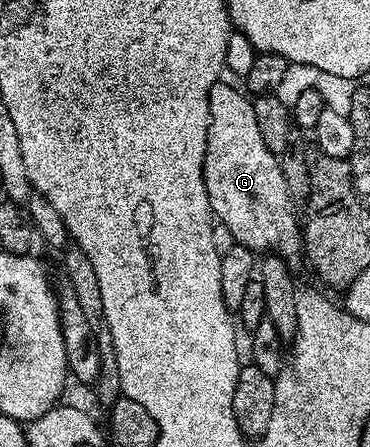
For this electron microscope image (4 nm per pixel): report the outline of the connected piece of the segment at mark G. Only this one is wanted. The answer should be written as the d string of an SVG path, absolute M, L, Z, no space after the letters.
M214 84L208 92L208 138L204 156L208 206L212 208L215 220L228 228L237 246L245 245L240 246L245 250L264 249L260 251L271 251L289 263L295 262L295 257L299 258L302 253L302 225L298 213L296 217L292 210L294 202L286 187L286 179L282 176L279 156L266 147L266 139L262 139L262 131L258 131L258 119L254 119L252 101L234 86L224 84Z

